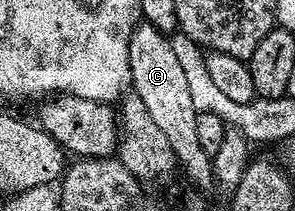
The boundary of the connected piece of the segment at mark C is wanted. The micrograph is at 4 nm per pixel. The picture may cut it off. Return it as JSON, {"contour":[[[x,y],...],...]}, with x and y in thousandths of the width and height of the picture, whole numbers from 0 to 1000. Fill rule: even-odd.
{"contour":[[[498,100],[451,128],[437,190],[437,384],[447,441],[485,474],[525,592],[566,640],[566,682],[580,682],[593,720],[603,791],[617,810],[627,801],[631,834],[671,882],[671,905],[722,900],[722,754],[688,711],[661,626],[671,521],[661,493],[647,493],[647,412],[634,403],[634,360],[593,265],[583,194]]]}

